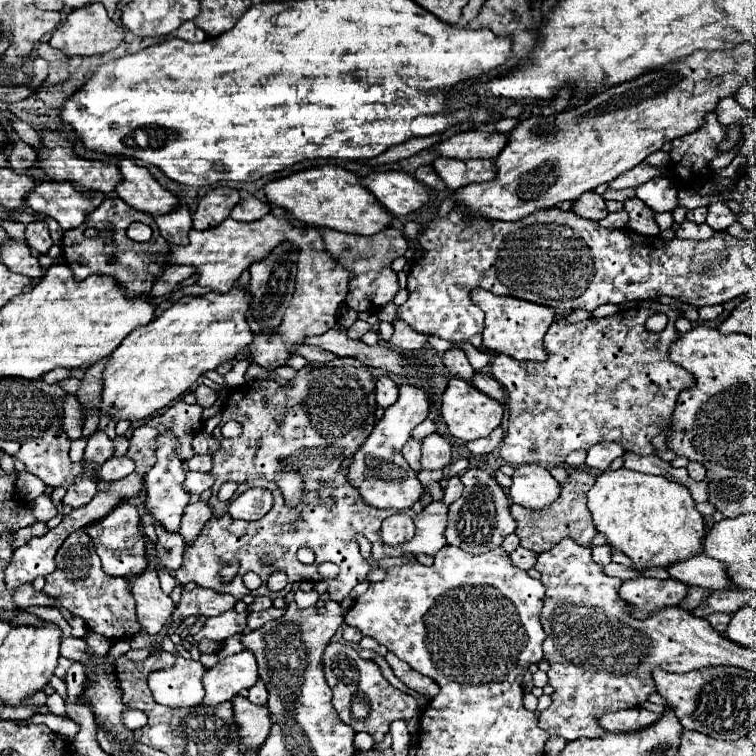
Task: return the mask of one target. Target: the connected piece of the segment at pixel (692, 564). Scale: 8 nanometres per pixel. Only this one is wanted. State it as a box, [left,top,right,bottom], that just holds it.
[667,553,733,591]

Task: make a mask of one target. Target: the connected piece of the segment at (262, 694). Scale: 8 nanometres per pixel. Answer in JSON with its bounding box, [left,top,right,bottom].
[247,679,267,705]

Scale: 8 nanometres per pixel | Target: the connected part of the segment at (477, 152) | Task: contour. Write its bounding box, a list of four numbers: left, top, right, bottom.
[435,131,509,159]

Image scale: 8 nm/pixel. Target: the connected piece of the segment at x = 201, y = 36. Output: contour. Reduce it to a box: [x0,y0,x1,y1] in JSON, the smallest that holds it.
[175,21,207,43]

